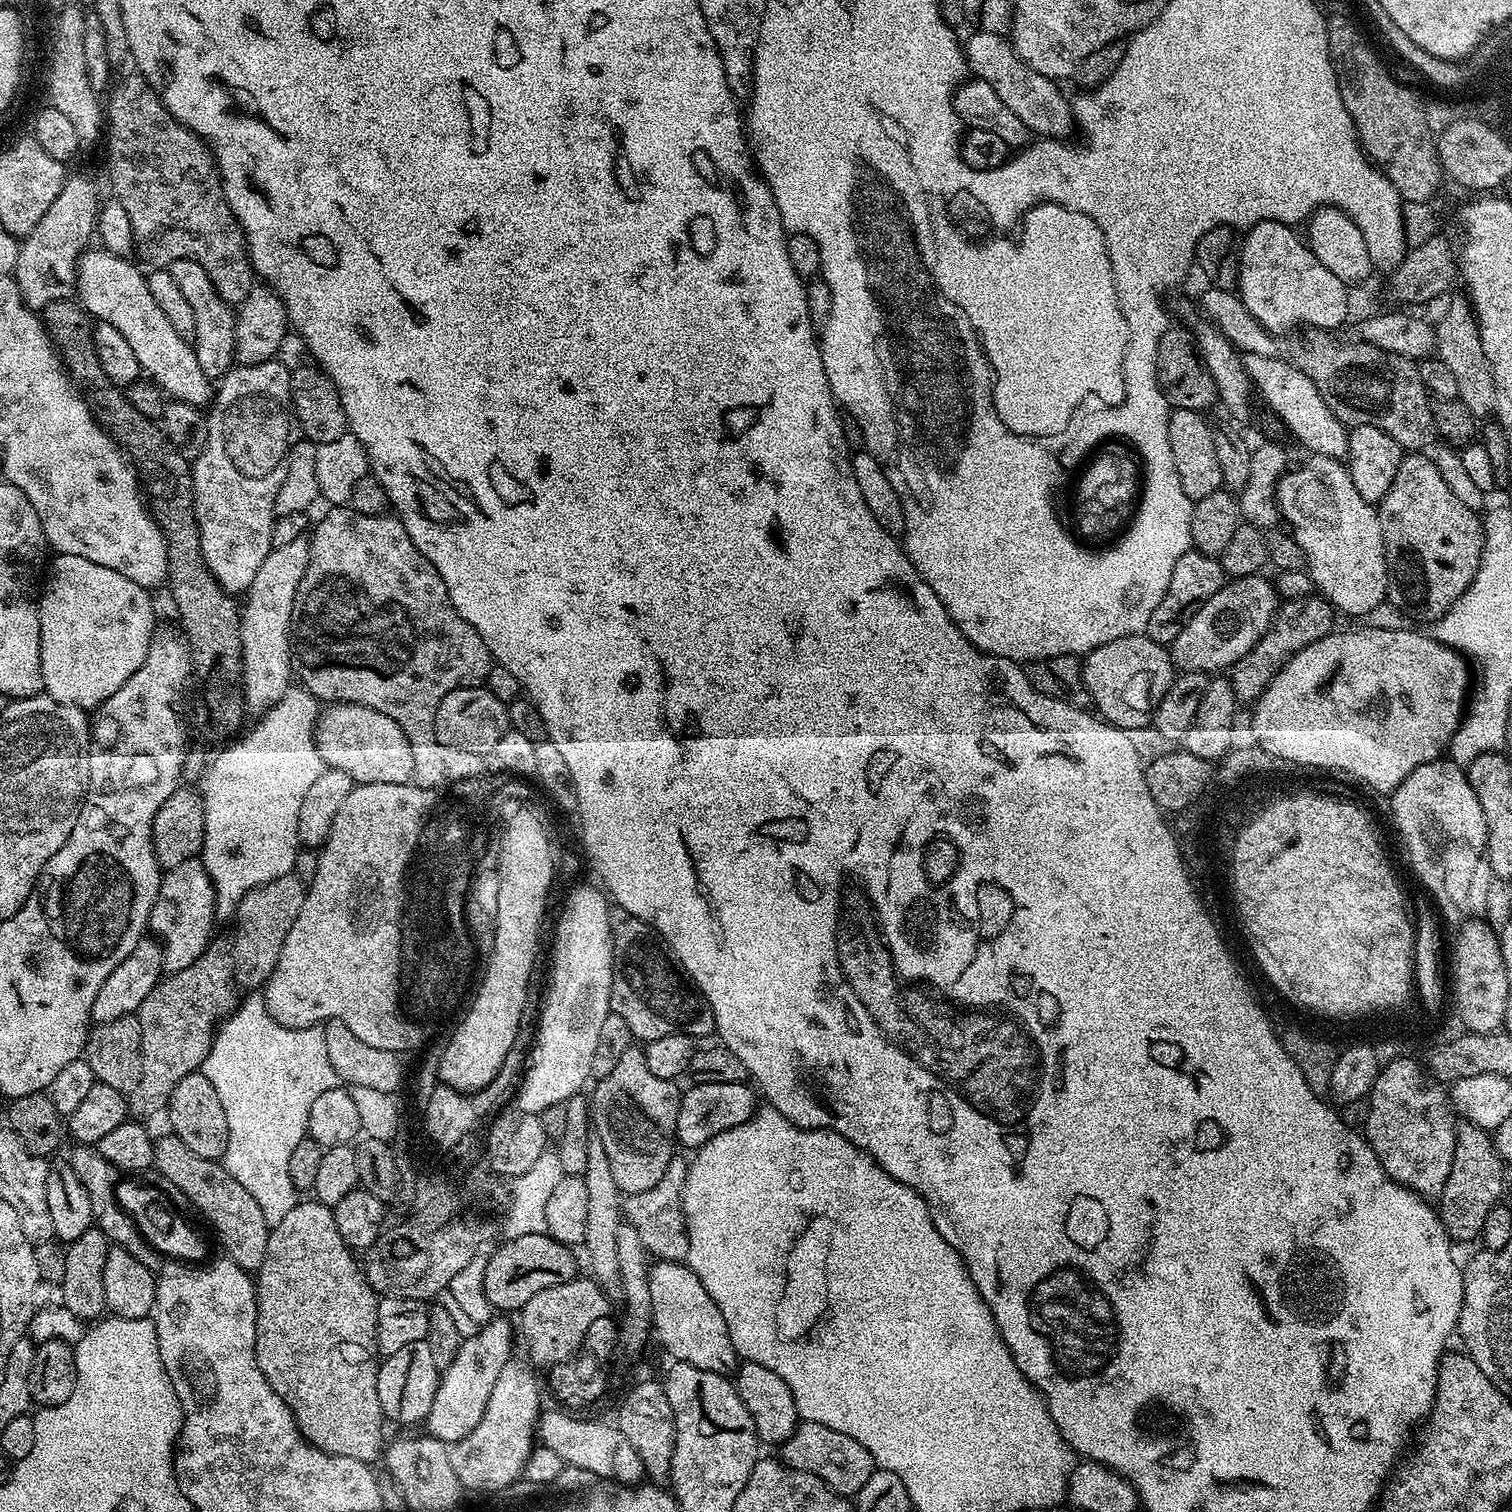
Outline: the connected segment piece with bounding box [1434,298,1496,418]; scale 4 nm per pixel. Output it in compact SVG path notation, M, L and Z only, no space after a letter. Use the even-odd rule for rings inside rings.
M1464 298L1450 301L1448 309L1441 314L1440 321L1435 321L1434 327L1436 330L1435 355L1454 374L1455 381L1458 382L1458 398L1470 410L1470 414L1474 414L1477 418L1491 417L1496 411L1494 378L1486 362L1486 354L1482 350L1480 323L1476 320L1471 303Z

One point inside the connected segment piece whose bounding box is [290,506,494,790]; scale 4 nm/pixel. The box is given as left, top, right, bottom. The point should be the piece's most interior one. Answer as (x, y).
(372, 624)

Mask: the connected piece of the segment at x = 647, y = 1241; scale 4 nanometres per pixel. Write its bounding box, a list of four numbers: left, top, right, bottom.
[623,1154,688,1261]

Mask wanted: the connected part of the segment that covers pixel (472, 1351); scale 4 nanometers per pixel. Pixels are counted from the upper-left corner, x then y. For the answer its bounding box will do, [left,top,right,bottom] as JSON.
[426,1318,513,1446]

